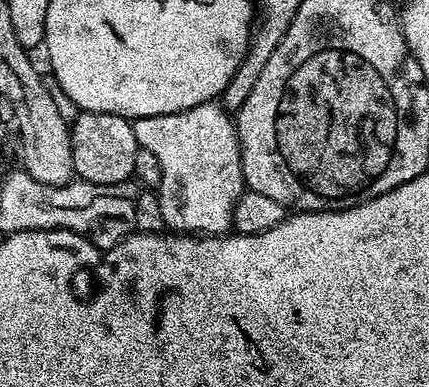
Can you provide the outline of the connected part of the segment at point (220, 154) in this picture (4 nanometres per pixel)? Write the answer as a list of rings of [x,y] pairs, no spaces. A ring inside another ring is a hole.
[[[206,102],[185,112],[136,118],[133,125],[139,149],[153,152],[153,156],[157,156],[161,163],[161,184],[157,195],[166,229],[196,236],[226,235],[232,229],[233,208],[245,189],[239,135],[235,132],[232,115],[227,113],[222,105]]]

